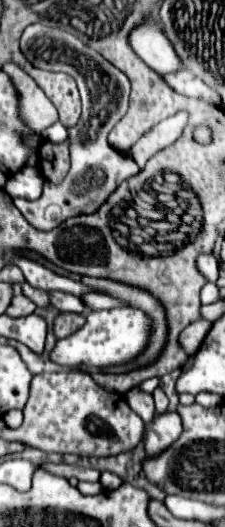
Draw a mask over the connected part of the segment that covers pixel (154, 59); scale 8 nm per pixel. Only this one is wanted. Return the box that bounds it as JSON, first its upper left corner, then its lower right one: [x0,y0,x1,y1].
[130,18,184,74]

